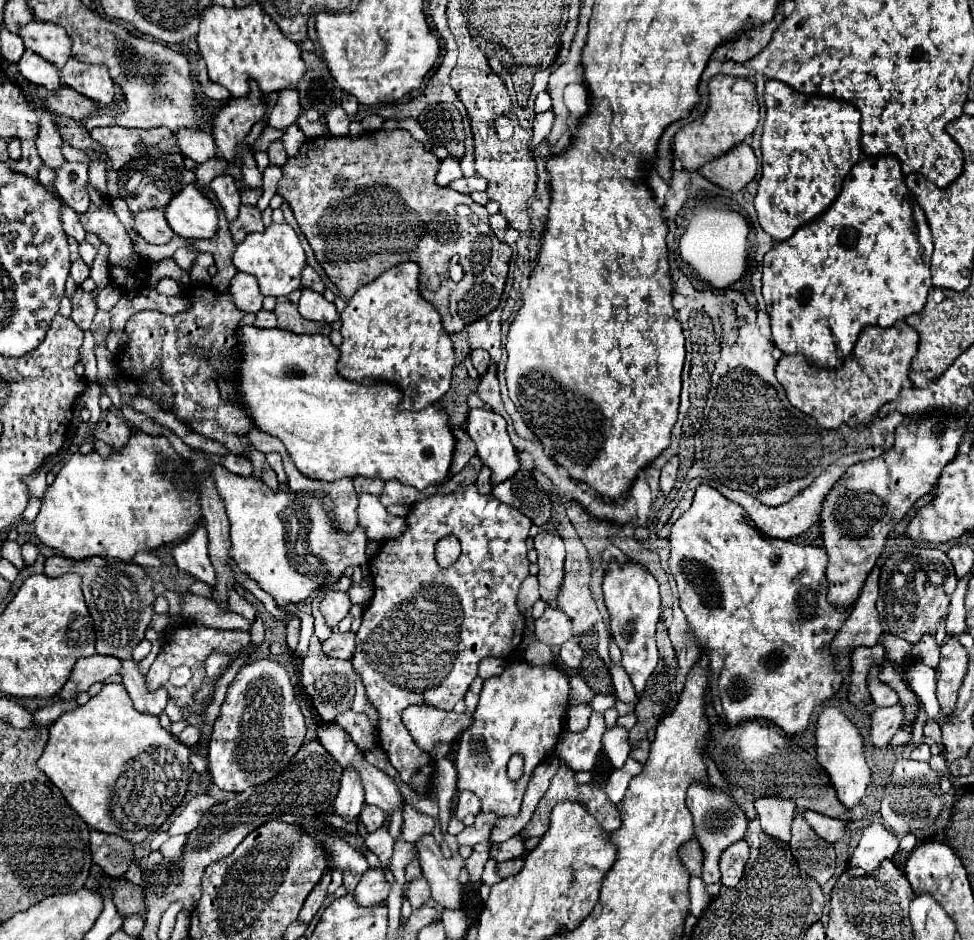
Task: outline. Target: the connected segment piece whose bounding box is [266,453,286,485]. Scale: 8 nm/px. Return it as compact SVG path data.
M268 453L268 455L266 455L266 461L268 461L268 465L276 471L280 485L286 483L286 473L284 473L284 467L282 467L282 459L280 459L280 455L278 455L278 453Z

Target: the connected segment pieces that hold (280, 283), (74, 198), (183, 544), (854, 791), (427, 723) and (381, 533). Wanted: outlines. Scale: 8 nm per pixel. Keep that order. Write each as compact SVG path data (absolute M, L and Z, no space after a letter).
M284 221L284 223L272 223L262 233L246 235L246 239L236 245L234 263L238 271L250 273L258 279L260 291L264 295L280 297L300 287L300 271L306 265L306 257L304 257L304 249L298 241L296 231Z
M64 161L62 167L54 169L54 189L60 199L78 213L84 213L90 205L90 197L86 191L88 181L88 165L86 163L70 163Z
M198 525L188 537L174 543L172 557L182 571L192 573L194 577L198 577L208 585L216 583L214 567L208 557L208 535L204 525Z
M824 707L818 725L816 725L816 751L818 751L818 763L828 771L830 781L838 793L838 799L846 807L856 807L868 785L870 785L870 769L864 759L864 741L858 733L858 729L850 723L850 719L836 707Z
M420 703L406 707L402 721L420 749L430 753L432 759L442 759L448 753L452 739L470 725L472 715L458 715Z
M362 493L358 505L358 525L364 527L368 541L388 541L400 537L408 523L406 517L388 515L386 507L380 503L378 497Z

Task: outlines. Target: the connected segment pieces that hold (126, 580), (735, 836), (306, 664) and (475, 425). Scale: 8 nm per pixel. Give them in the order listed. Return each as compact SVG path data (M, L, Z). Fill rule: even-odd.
M62 555L48 557L44 563L44 573L48 577L60 577L62 573L78 573L82 577L82 591L86 605L94 619L96 629L96 653L114 655L118 659L130 659L134 647L144 639L144 631L152 621L152 579L144 567L136 563L124 563L104 557L88 557L84 561L74 561Z
M698 781L688 787L686 805L688 805L688 809L694 817L694 837L704 851L702 879L704 879L706 885L716 883L716 881L720 881L720 867L718 867L720 855L726 847L742 841L746 837L748 817L744 813L744 809L740 809L740 805L734 801L732 795L728 795L726 791L722 791L714 785L704 785L704 783L698 783Z
M312 635L308 653L306 653L306 657L302 659L302 665L300 665L300 683L302 683L304 691L308 693L308 697L312 699L314 709L318 711L318 715L326 723L332 723L340 713L346 713L352 707L354 681L356 681L356 671L354 671L352 663L350 661L340 661L340 659L326 657L322 653L322 649L320 649L318 637Z
M472 409L468 415L466 431L476 443L478 457L492 471L492 485L498 485L512 477L518 467L518 455L506 433L506 421L492 409Z

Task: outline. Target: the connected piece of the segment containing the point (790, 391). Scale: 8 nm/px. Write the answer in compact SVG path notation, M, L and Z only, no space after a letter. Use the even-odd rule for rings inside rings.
M898 321L888 329L882 329L878 325L876 327L866 327L862 331L862 335L858 337L852 355L846 359L846 363L842 367L832 369L832 371L830 369L818 369L812 363L808 363L802 355L784 355L778 361L776 377L782 383L782 387L786 389L786 395L790 399L790 403L796 409L800 409L802 413L814 417L820 423L820 427L838 429L844 423L850 425L850 427L858 427L858 425L870 423L872 417L876 415L876 411L884 403L898 399L902 383L908 379L908 369L910 369L910 363L912 363L912 359L918 351L918 343L920 343L920 337L918 337L916 329L912 329L906 321Z

